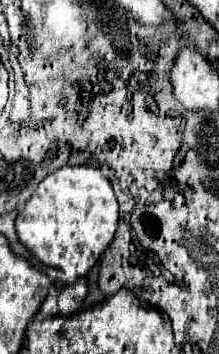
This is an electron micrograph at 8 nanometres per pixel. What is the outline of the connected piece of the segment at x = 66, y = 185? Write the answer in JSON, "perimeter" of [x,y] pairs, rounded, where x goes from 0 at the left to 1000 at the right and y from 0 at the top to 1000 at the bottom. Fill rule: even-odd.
{"perimeter":[[[292,469],[219,492],[146,559],[119,571],[100,605],[73,616],[82,678],[210,751],[283,763],[301,780],[384,780],[502,695],[539,638],[539,571],[502,508],[429,469]]]}

